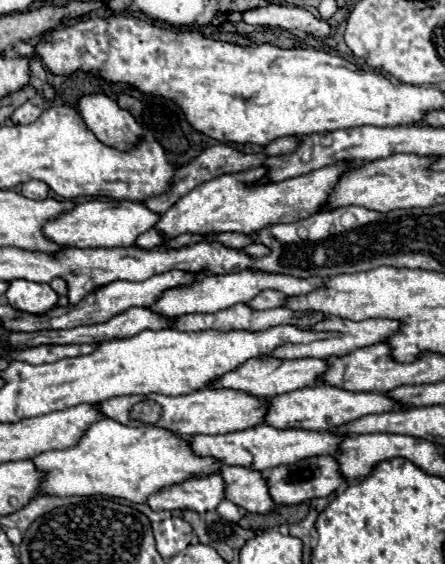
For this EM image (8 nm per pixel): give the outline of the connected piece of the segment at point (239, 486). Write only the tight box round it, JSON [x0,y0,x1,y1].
[220,465,274,513]

